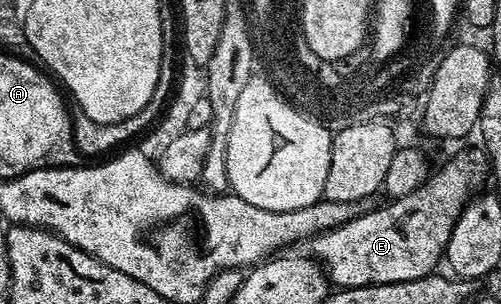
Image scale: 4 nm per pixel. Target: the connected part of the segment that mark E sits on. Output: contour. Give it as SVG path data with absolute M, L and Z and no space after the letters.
M459 156L449 161L440 172L432 171L417 190L392 199L388 208L372 207L371 211L345 222L341 227L322 233L314 241L314 255L325 265L330 283L339 288L369 288L373 284L396 284L432 275L438 269L435 267L439 260L441 264L444 259L453 226L472 199L471 191L482 182L483 176L485 180L485 164L480 160Z

